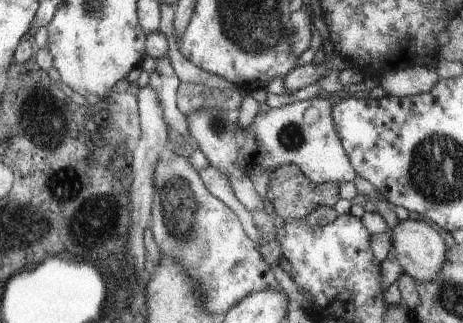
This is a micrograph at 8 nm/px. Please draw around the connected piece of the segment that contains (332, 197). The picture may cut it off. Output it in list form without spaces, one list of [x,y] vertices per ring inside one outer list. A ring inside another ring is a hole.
[[[292,164],[281,165],[270,174],[266,198],[272,214],[282,218],[285,222],[301,220],[308,217],[320,207],[334,207],[339,200],[339,184],[334,182],[314,183]]]

